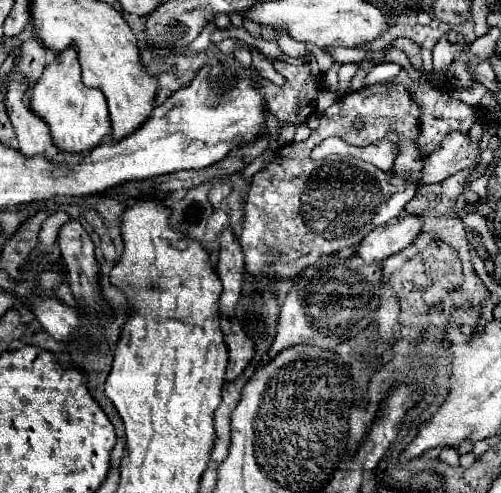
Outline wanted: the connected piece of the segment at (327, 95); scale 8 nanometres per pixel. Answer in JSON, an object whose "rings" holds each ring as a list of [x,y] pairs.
{"rings":[[[322,89],[320,91],[320,95],[318,96],[317,103],[317,112],[324,113],[327,108],[333,105],[338,100],[338,96],[336,93],[330,92],[326,89]]]}

